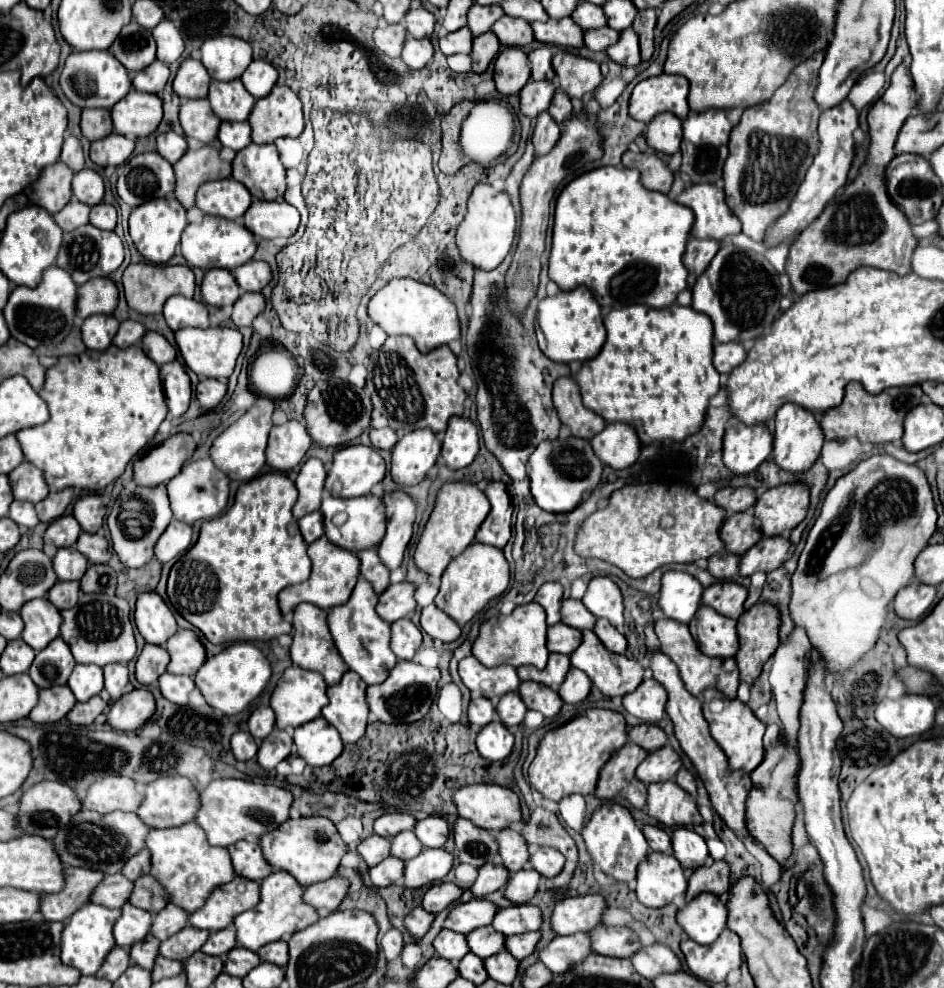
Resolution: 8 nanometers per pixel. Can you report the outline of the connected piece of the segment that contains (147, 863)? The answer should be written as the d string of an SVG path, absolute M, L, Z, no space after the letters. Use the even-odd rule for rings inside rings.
M141 850L137 852L133 858L129 858L121 870L121 874L129 880L137 880L139 876L147 874L151 868L151 858L149 858L149 850Z

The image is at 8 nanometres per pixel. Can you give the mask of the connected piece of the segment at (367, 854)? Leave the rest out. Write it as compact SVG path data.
M373 834L373 836L365 838L365 840L359 844L357 852L359 852L359 856L367 862L367 866L371 868L371 866L379 864L381 860L385 860L385 858L389 856L389 848L391 848L391 840L389 840L389 838L381 838L381 836Z

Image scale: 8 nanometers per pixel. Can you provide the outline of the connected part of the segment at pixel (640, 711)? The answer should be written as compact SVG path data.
M643 680L641 686L623 696L623 706L629 714L645 724L657 724L665 716L667 692L657 680Z

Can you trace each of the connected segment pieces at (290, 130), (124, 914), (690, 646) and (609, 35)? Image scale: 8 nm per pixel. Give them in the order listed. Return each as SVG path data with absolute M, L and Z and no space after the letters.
M277 84L271 94L255 102L249 124L255 144L269 144L281 136L297 138L305 128L301 100L289 86Z
M127 902L125 906L121 906L121 916L113 926L115 942L117 946L121 948L125 946L129 950L131 944L143 940L149 934L149 928L151 928L151 914Z
M657 620L655 622L655 634L659 636L661 642L661 652L667 654L679 668L681 680L685 682L685 688L693 694L693 696L701 696L707 688L715 686L719 692L723 692L727 698L735 698L737 696L737 686L739 686L739 670L733 658L727 660L719 660L719 658L709 658L705 654L701 654L699 646L695 644L693 636L689 634L689 626L675 622L675 620Z
M601 26L597 30L585 30L583 32L583 38L585 38L585 46L599 52L599 50L605 50L607 46L611 46L615 40L617 40L619 32L609 28L609 26Z

